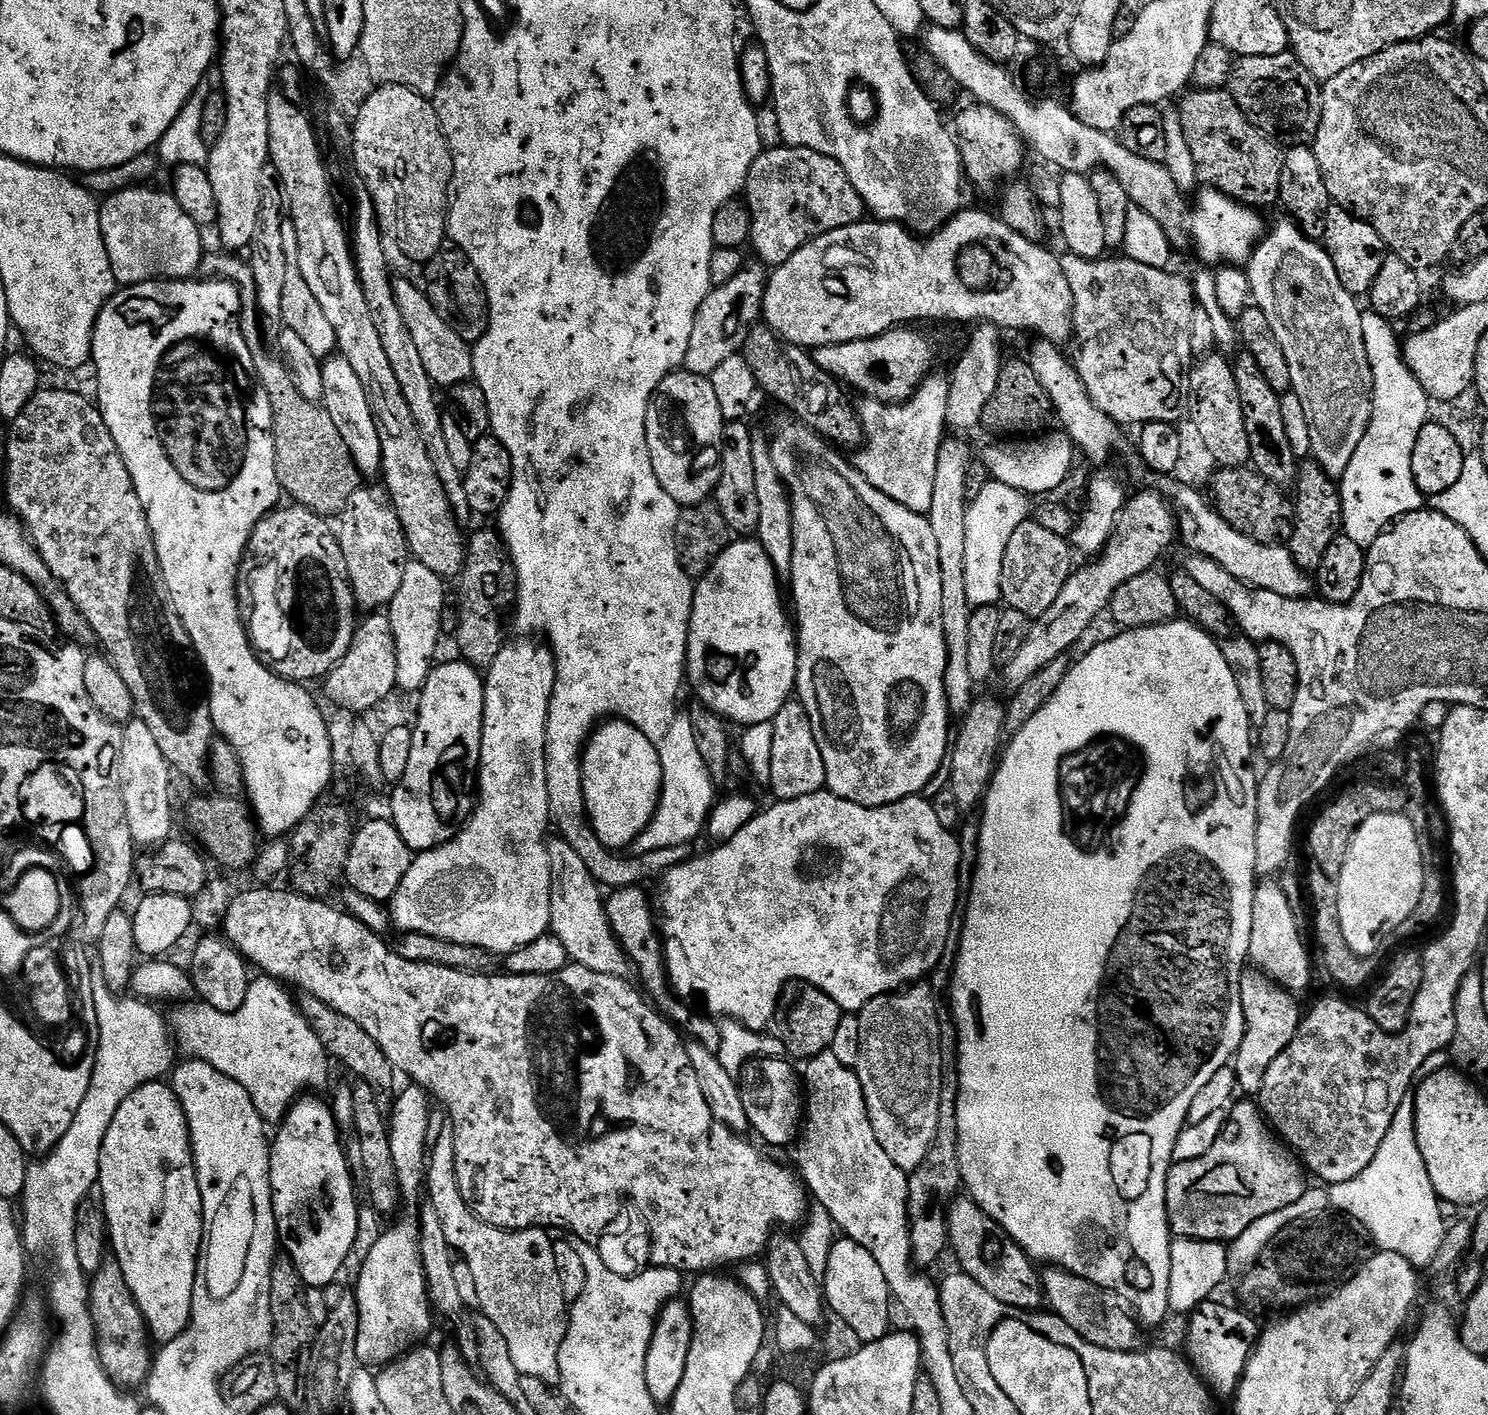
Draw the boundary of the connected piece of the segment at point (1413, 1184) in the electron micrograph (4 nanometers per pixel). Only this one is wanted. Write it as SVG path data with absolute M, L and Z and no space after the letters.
M1409 1098L1398 1106L1398 1114L1394 1114L1394 1122L1390 1122L1390 1130L1386 1130L1386 1138L1382 1138L1382 1146L1378 1146L1378 1154L1374 1154L1374 1162L1345 1184L1334 1184L1327 1189L1331 1207L1337 1212L1358 1218L1362 1226L1372 1236L1373 1245L1379 1251L1393 1252L1411 1262L1413 1268L1422 1270L1426 1264L1431 1265L1438 1254L1438 1246L1442 1246L1442 1238L1446 1231L1446 1221L1438 1214L1440 1197L1436 1195L1430 1182L1430 1174L1426 1170L1426 1162L1422 1158L1422 1150L1418 1150L1416 1137L1416 1102Z

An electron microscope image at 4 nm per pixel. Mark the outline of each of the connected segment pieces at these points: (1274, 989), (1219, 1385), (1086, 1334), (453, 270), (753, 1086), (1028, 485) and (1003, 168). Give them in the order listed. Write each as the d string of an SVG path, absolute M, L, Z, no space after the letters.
M1257 968L1245 969L1240 976L1239 992L1242 998L1245 1031L1232 1067L1236 1072L1237 1087L1242 1092L1245 1091L1245 1095L1256 1096L1260 1093L1270 1063L1274 1062L1278 1054L1293 1040L1302 1019L1302 1010L1300 1012L1295 1002L1297 999L1291 993Z
M1215 1299L1206 1300L1187 1317L1188 1352L1186 1351L1186 1356L1195 1368L1196 1375L1217 1397L1231 1397L1244 1376L1253 1350L1256 1349L1258 1327L1256 1328L1255 1322L1246 1313L1216 1303Z
M1055 1266L1045 1267L1042 1279L1044 1299L1051 1315L1062 1318L1062 1322L1066 1322L1066 1326L1070 1326L1074 1334L1078 1334L1094 1346L1102 1346L1115 1352L1134 1352L1141 1347L1141 1325L1131 1311L1123 1312L1119 1308L1121 1305L1118 1303L1116 1293L1105 1292L1102 1286Z
M445 246L423 265L422 272L422 287L434 310L438 310L438 318L442 318L442 322L446 322L446 326L450 326L458 338L465 340L469 346L475 345L488 329L488 295L470 258L455 246Z
M762 1056L749 1060L738 1074L742 1103L746 1108L749 1126L768 1144L784 1148L793 1143L802 1131L802 1117L806 1111L806 1096L802 1091L802 1076L784 1058Z
M1062 430L1045 431L1031 438L1004 438L992 444L982 455L989 477L1025 494L1052 492L1064 484L1072 468L1072 440Z
M973 103L971 107L964 108L957 114L956 128L954 127L956 144L960 147L960 167L967 183L969 180L980 188L992 188L999 180L1011 181L1015 177L1012 175L1020 167L1025 167L1024 141L1014 125L1005 116L998 114L998 110L988 107L987 104Z

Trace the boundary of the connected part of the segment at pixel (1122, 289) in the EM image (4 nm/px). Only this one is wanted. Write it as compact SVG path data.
M1064 254L1060 265L1066 274L1072 295L1071 331L1080 353L1074 359L1074 371L1084 383L1084 390L1102 414L1121 426L1148 423L1175 425L1186 416L1188 374L1194 363L1192 347L1188 344L1188 327L1196 303L1196 291L1186 275L1175 276L1171 270L1144 266L1127 258L1120 260L1087 260Z

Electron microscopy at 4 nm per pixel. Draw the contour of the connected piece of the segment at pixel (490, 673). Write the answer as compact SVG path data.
M520 638L517 644L505 643L503 650L494 658L494 662L486 669L484 676L484 717L482 718L482 746L480 747L480 766L478 769L478 799L472 809L472 815L463 828L457 832L452 840L432 848L428 852L421 852L413 859L410 870L406 870L406 878L402 878L402 886L393 894L390 901L390 920L401 929L401 933L426 934L430 938L442 938L450 942L458 942L466 946L478 946L482 950L493 954L507 954L534 942L545 935L550 928L550 890L552 889L552 875L550 874L550 858L546 837L550 832L550 794L546 782L546 726L548 725L548 711L550 698L556 689L556 657L550 648L543 643L535 644L535 639Z

